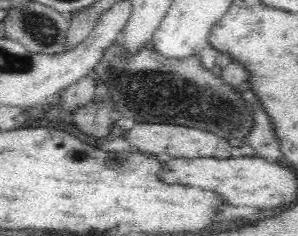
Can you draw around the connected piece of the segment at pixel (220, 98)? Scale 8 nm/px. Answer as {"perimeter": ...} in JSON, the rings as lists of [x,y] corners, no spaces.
{"perimeter":[[[117,39],[103,49],[101,58],[92,68],[91,75],[107,88],[110,103],[118,118],[133,118],[137,123],[191,126],[191,128],[209,130],[221,138],[227,139],[227,136],[235,136],[242,140],[252,127],[251,114],[243,108],[242,95],[238,94],[235,88],[224,83],[221,77],[203,69],[197,58],[198,55],[195,54],[195,56],[183,58],[183,60],[168,60],[155,51],[144,47],[131,53],[129,49],[125,49],[123,41]]]}

